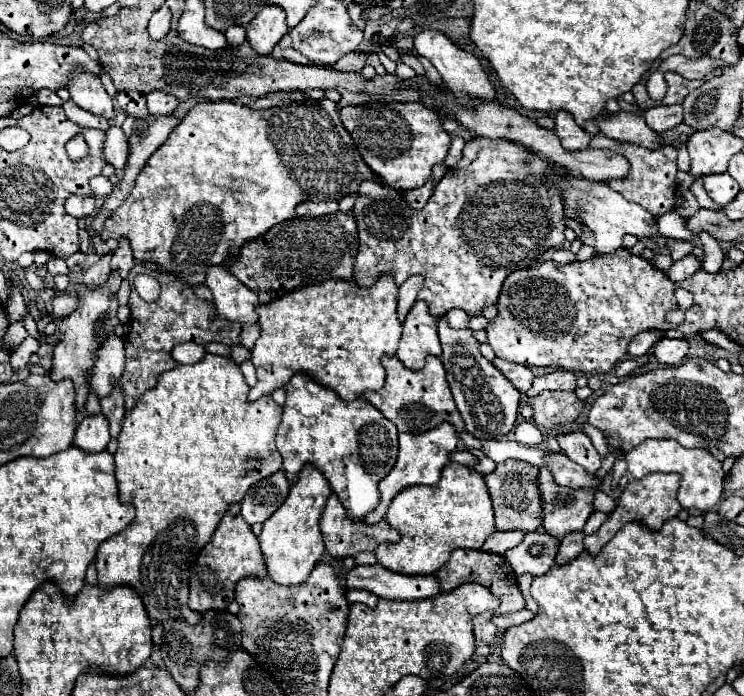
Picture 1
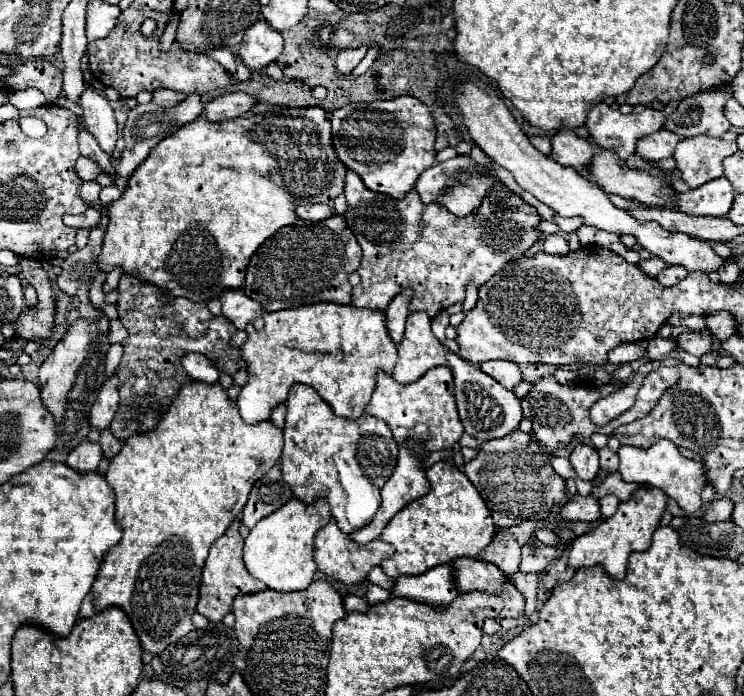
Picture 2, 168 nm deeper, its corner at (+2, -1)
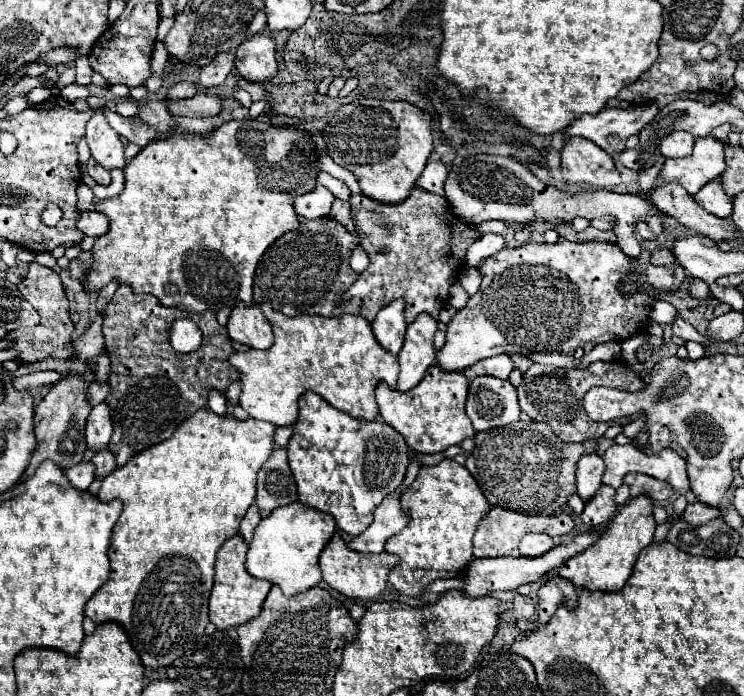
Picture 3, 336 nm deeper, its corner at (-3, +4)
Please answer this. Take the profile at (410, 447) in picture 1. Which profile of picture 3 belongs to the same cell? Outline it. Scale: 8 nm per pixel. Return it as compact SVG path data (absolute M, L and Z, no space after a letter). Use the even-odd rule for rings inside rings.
M400 490L388 494L382 504L374 510L372 524L358 536L346 536L344 542L348 548L364 552L364 554L378 554L384 552L384 544L392 534L398 534L408 524L408 512L400 504L402 496Z

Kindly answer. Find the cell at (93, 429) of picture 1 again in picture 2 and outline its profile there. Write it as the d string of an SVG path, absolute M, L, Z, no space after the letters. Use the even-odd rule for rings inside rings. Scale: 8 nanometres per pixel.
M83 441L75 451L71 451L71 455L67 457L67 467L71 467L73 471L79 471L79 473L89 473L89 471L95 471L99 467L99 461L101 461L103 453L101 453L101 447L99 443L89 443L89 441Z

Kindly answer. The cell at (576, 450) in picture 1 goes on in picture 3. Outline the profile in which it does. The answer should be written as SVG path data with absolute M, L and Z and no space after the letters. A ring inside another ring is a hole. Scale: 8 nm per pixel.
M584 454L578 462L578 472L576 472L576 492L582 496L586 502L596 494L596 490L602 484L602 474L604 474L604 462L598 454Z

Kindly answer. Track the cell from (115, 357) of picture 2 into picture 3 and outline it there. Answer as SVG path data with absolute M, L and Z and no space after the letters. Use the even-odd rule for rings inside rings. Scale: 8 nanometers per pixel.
M94 380L94 382L90 384L90 388L88 388L88 402L94 406L94 404L98 404L100 400L104 402L106 396L108 396L108 382L98 382L98 380Z

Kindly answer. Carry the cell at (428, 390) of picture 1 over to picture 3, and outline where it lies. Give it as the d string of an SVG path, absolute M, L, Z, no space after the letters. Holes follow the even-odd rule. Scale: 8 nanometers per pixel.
M432 366L422 382L408 392L392 390L390 386L386 386L386 382L380 382L374 392L380 408L380 420L400 432L408 448L422 454L444 452L448 446L460 444L464 438L472 438L476 434L472 422L468 422L468 416L464 412L466 394L468 378L462 372L446 372L438 366Z

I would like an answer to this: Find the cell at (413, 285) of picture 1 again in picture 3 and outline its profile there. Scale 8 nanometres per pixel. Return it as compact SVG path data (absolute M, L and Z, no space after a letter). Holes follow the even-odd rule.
M398 298L384 306L376 320L372 322L374 336L380 340L380 344L390 350L392 354L398 354L402 350L404 334L406 334L406 320L404 320L404 300Z

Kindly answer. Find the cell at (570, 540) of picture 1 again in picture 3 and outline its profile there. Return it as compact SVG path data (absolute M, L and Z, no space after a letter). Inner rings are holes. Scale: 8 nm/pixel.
M558 574L552 580L544 582L542 588L538 590L538 620L526 624L524 630L536 630L536 628L544 626L552 618L558 604L564 602L564 598L570 598L568 606L576 606L576 592L578 592L578 588L570 580L566 580Z

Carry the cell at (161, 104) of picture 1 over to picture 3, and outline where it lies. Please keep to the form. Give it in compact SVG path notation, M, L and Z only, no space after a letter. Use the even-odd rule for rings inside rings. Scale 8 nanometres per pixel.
M178 82L168 90L168 100L176 102L176 100L184 100L184 98L192 98L196 94L196 86L190 82Z

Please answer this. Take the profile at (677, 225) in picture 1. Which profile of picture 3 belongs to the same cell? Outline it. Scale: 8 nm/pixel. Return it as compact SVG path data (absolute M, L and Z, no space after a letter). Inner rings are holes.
M568 138L560 150L562 176L568 184L588 184L592 188L612 188L620 184L620 174L600 146L586 138Z

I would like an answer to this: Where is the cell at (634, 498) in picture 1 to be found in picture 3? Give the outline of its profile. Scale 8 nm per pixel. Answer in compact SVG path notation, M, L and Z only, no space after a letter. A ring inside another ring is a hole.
M640 494L628 500L628 504L624 504L618 514L614 516L614 520L610 524L604 526L604 532L598 534L596 542L592 546L588 546L586 550L578 552L576 556L568 558L558 574L562 578L568 578L572 584L580 586L580 588L590 588L590 590L620 590L628 576L632 574L634 562L638 558L638 554L652 542L654 538L654 530L656 530L656 522L654 522L654 504L650 494Z

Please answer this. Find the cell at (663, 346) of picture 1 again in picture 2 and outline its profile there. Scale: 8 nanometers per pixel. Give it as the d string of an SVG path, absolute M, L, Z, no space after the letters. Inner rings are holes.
M709 329L705 331L685 331L677 337L677 349L683 349L695 357L701 357L709 353L713 347L713 333Z

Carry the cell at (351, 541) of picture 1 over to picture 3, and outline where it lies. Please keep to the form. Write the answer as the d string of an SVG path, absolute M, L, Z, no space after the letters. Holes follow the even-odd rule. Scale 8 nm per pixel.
M336 532L328 546L322 550L320 554L320 570L322 570L322 578L324 582L342 592L344 596L350 596L350 598L360 598L360 600L372 600L376 596L380 596L386 588L386 582L388 582L388 572L392 570L392 566L396 566L398 558L394 554L388 554L388 552L380 552L380 554L360 554L356 550L350 550L340 532Z

